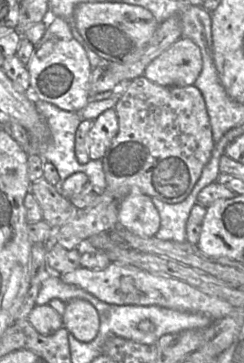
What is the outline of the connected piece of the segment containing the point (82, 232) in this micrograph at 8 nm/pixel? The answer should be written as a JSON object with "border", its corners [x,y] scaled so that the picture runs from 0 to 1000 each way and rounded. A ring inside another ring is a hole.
{"border":[[[590,209],[561,212],[508,234],[508,251],[467,303],[484,320],[488,358],[418,435],[439,526],[451,534],[414,532],[418,556],[316,576],[287,609],[246,625],[221,625],[217,645],[180,672],[189,686],[221,675],[250,675],[283,689],[320,683],[377,647],[488,628],[484,565],[537,523],[570,523],[611,543],[721,562],[766,548],[820,493],[836,455],[873,419],[877,377],[836,267],[803,237],[664,237]]]}

